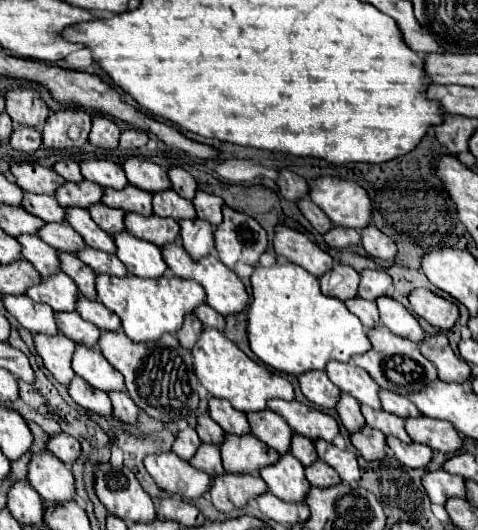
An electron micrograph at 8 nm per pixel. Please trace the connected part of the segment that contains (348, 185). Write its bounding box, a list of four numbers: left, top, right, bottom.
[309,176,371,230]

